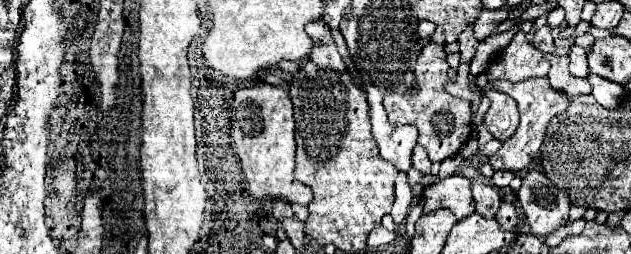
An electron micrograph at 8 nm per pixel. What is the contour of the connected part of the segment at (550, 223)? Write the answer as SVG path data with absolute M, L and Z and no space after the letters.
M528 170L516 196L532 232L538 238L544 238L548 232L568 224L566 214L570 210L570 198L542 172Z

